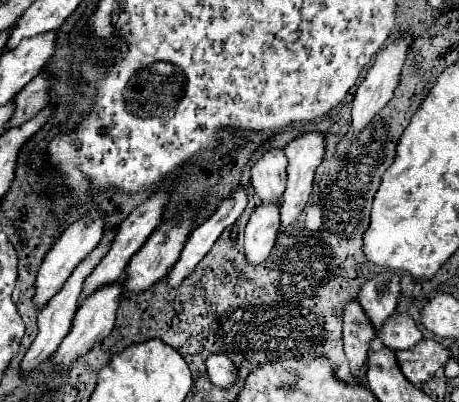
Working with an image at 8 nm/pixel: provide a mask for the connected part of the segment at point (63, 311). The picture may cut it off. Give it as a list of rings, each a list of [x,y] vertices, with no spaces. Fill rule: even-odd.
[[[117,227],[107,229],[107,231],[103,233],[99,245],[73,269],[71,277],[63,283],[63,287],[61,287],[61,289],[51,297],[51,301],[39,311],[39,319],[37,319],[37,321],[39,321],[39,333],[37,333],[33,345],[29,347],[27,355],[25,355],[25,359],[23,359],[23,369],[25,369],[25,371],[37,367],[37,365],[43,363],[49,355],[53,355],[53,353],[57,351],[57,347],[61,345],[61,341],[65,339],[65,335],[71,331],[73,315],[75,315],[75,311],[79,309],[79,297],[81,297],[81,293],[83,293],[83,281],[87,279],[87,275],[91,275],[91,271],[95,269],[95,265],[99,265],[99,261],[105,257],[107,249],[111,247],[111,243],[113,243],[113,239],[115,239],[115,233],[117,233]]]

